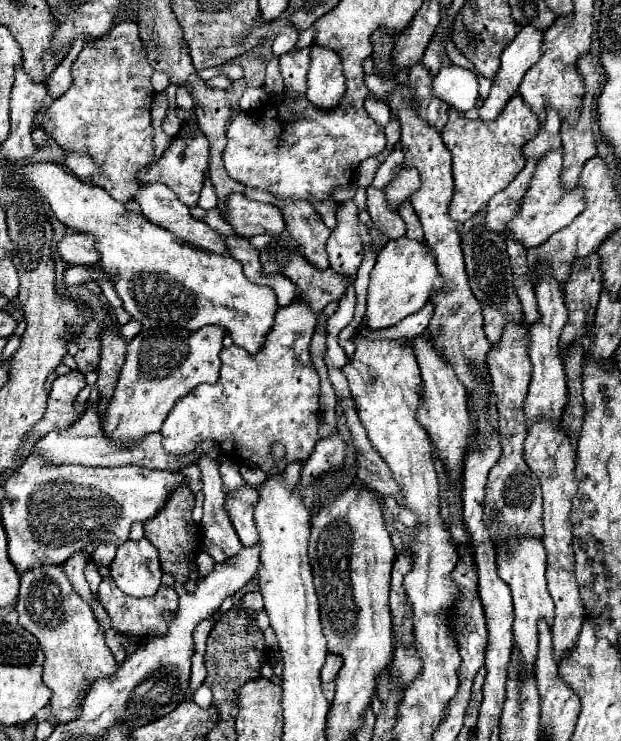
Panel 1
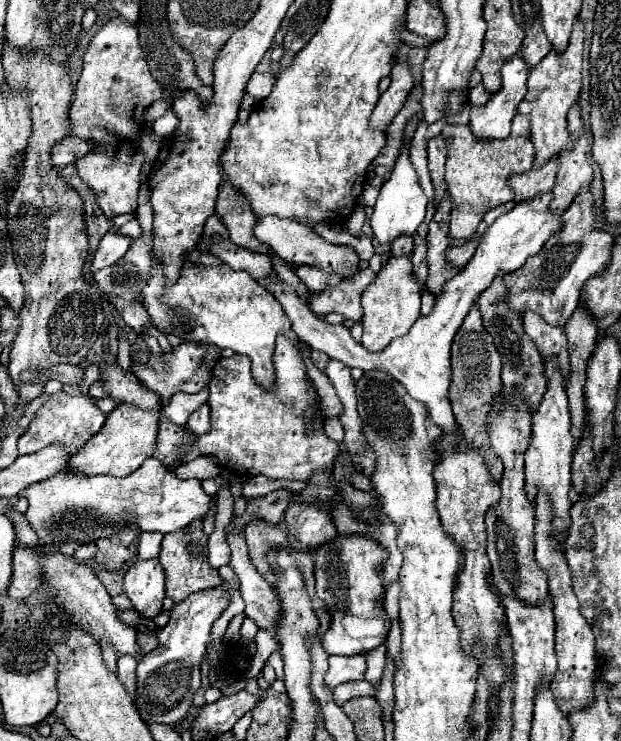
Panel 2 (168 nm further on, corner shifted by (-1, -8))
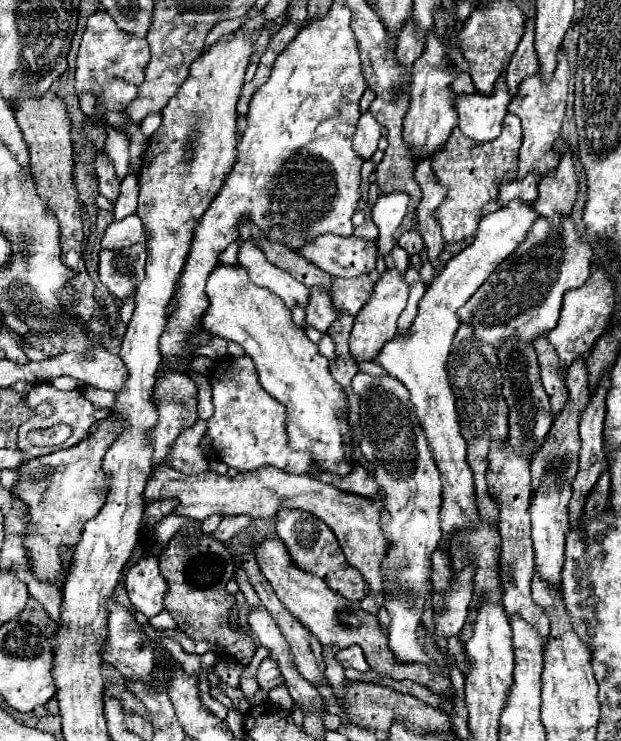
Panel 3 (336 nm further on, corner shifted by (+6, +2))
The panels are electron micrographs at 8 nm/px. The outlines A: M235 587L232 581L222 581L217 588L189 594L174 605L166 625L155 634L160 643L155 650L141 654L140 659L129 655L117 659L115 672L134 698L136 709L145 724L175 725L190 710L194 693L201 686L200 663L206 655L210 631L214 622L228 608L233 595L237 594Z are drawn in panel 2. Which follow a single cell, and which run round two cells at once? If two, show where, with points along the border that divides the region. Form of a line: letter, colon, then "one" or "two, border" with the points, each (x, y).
A: two, border (137, 659), (135, 678), (134, 697)

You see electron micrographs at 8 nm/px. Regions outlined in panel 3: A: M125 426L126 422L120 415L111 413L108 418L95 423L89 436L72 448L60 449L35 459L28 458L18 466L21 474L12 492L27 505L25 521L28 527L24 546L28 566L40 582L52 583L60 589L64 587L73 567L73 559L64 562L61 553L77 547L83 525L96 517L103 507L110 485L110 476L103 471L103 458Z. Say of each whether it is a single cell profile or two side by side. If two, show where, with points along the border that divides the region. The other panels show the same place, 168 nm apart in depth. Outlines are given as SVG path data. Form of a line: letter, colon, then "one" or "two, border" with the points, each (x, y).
A: one

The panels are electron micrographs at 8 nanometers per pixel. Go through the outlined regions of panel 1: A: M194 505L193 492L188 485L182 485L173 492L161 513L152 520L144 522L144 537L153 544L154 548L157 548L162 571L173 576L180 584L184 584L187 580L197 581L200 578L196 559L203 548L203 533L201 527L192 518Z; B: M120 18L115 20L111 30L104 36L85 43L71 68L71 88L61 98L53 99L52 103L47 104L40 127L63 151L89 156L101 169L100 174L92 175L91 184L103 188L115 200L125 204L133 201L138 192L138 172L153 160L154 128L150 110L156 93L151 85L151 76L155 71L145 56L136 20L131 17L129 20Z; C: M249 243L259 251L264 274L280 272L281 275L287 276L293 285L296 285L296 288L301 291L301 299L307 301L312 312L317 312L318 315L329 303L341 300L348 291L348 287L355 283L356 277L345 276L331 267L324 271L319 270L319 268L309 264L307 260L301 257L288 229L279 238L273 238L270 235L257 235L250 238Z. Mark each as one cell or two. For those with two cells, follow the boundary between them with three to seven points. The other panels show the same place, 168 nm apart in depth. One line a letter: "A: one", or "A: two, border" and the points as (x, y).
A: one
B: one
C: one

